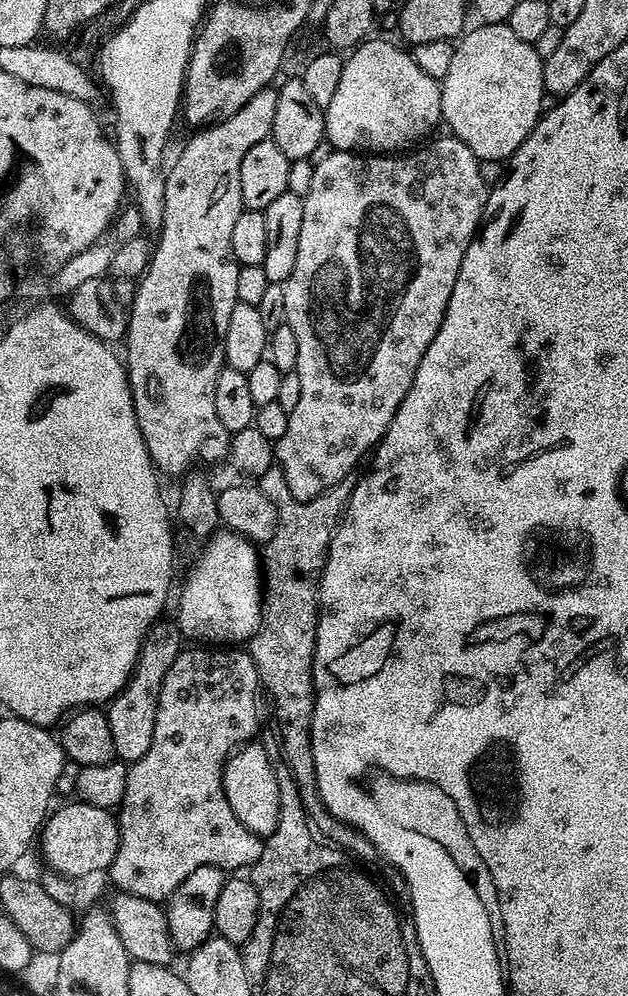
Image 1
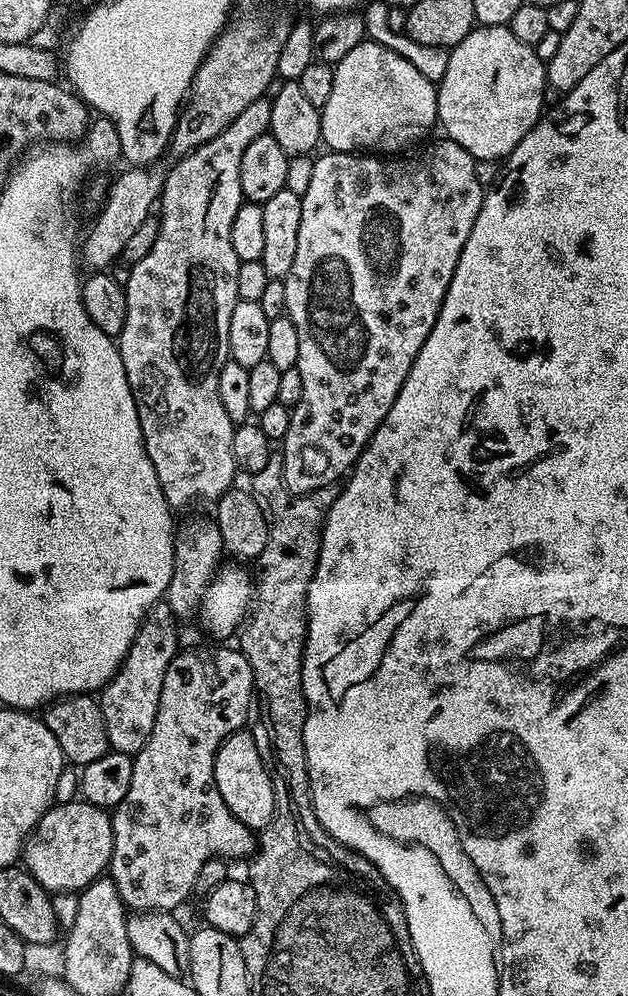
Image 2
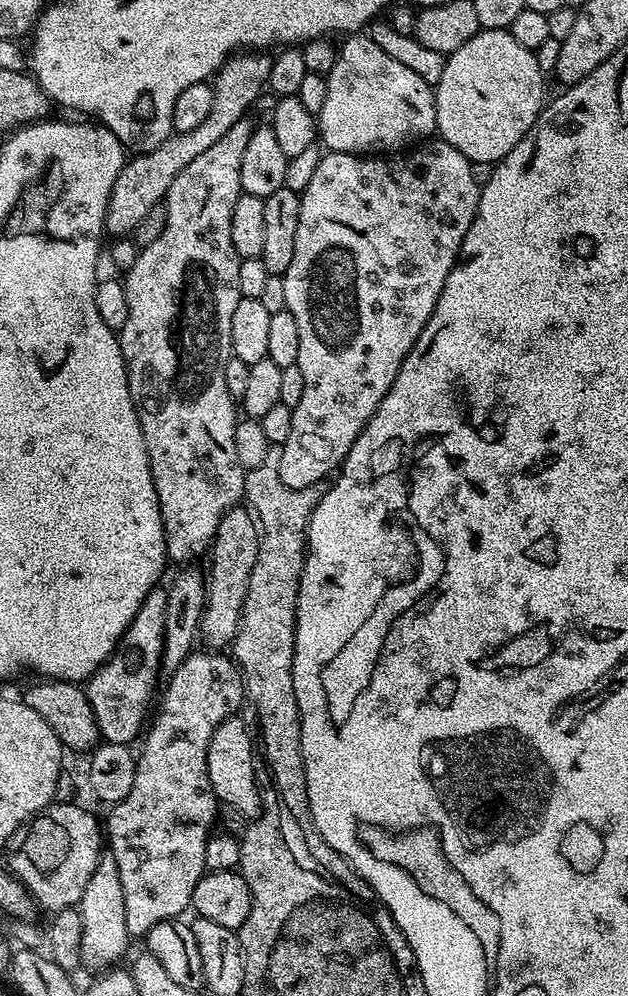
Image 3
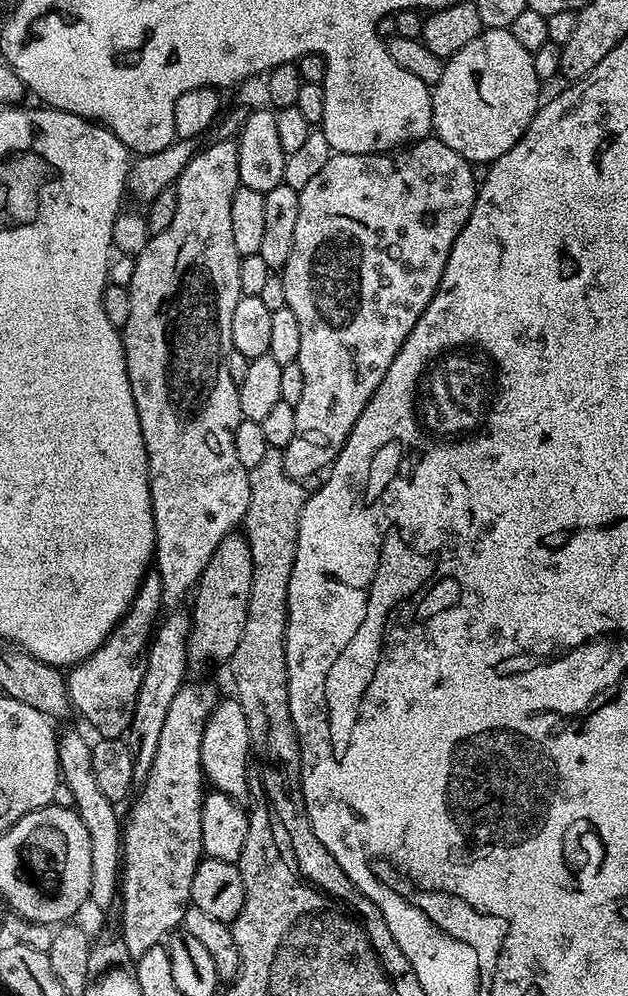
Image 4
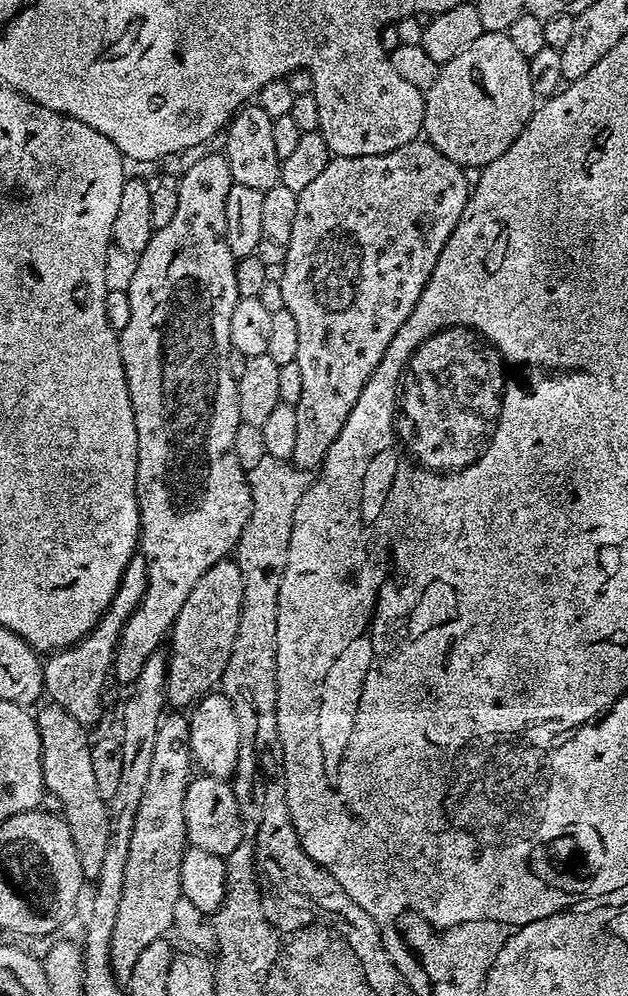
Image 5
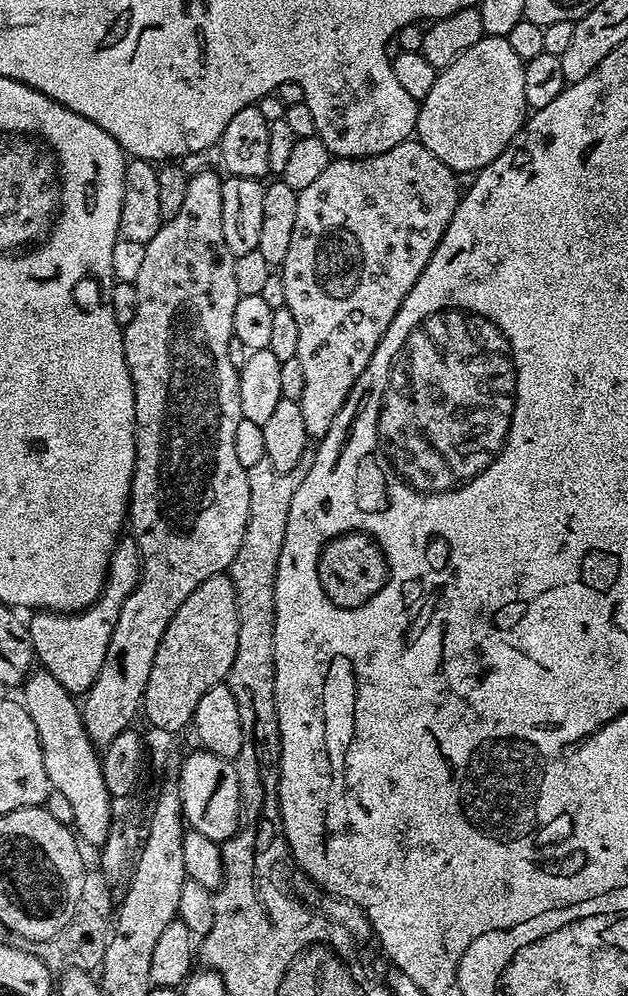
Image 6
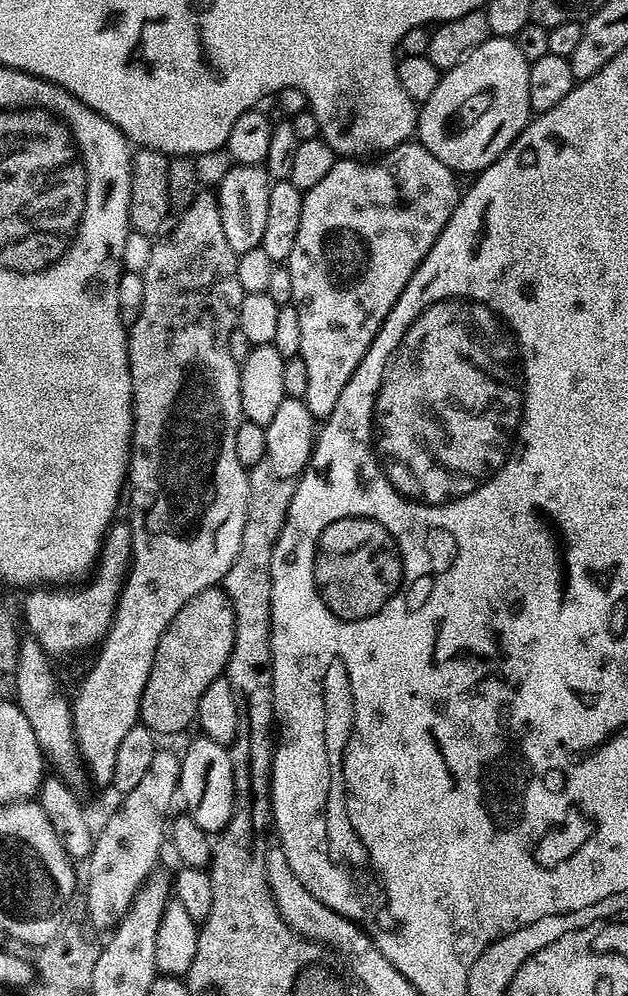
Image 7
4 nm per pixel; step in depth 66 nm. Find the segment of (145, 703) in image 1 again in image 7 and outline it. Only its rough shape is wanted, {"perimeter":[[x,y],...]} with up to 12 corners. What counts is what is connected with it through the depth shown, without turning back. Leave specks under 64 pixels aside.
{"perimeter":[[114,522],[79,586],[23,593],[27,635],[53,658],[95,649],[130,565]]}

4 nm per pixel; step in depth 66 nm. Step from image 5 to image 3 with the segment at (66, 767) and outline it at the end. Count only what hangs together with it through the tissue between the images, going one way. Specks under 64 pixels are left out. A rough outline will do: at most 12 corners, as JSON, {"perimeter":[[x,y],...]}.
{"perimeter":[[118,862],[82,890],[81,965],[119,965],[130,937]]}

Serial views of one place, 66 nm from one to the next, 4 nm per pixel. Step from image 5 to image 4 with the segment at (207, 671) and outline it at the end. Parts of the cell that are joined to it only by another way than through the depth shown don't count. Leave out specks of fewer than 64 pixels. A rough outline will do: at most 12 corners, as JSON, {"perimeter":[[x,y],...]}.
{"perimeter":[[235,532],[194,590],[188,659],[229,661],[245,629],[253,558]]}

